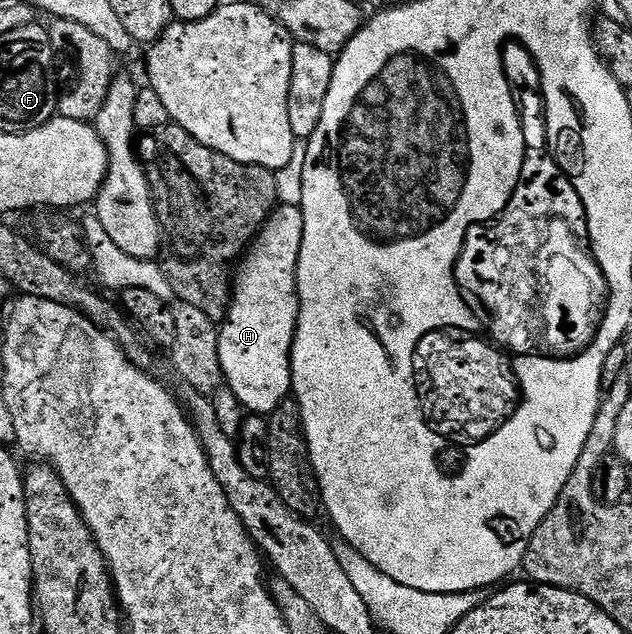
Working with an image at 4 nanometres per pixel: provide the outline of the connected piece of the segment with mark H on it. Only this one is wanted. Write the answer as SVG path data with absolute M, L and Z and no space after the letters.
M279 205L266 218L258 236L250 244L244 258L237 264L232 279L230 310L220 324L220 365L225 386L236 393L247 412L269 416L292 391L290 354L298 328L298 262L304 241L304 217L301 207Z

